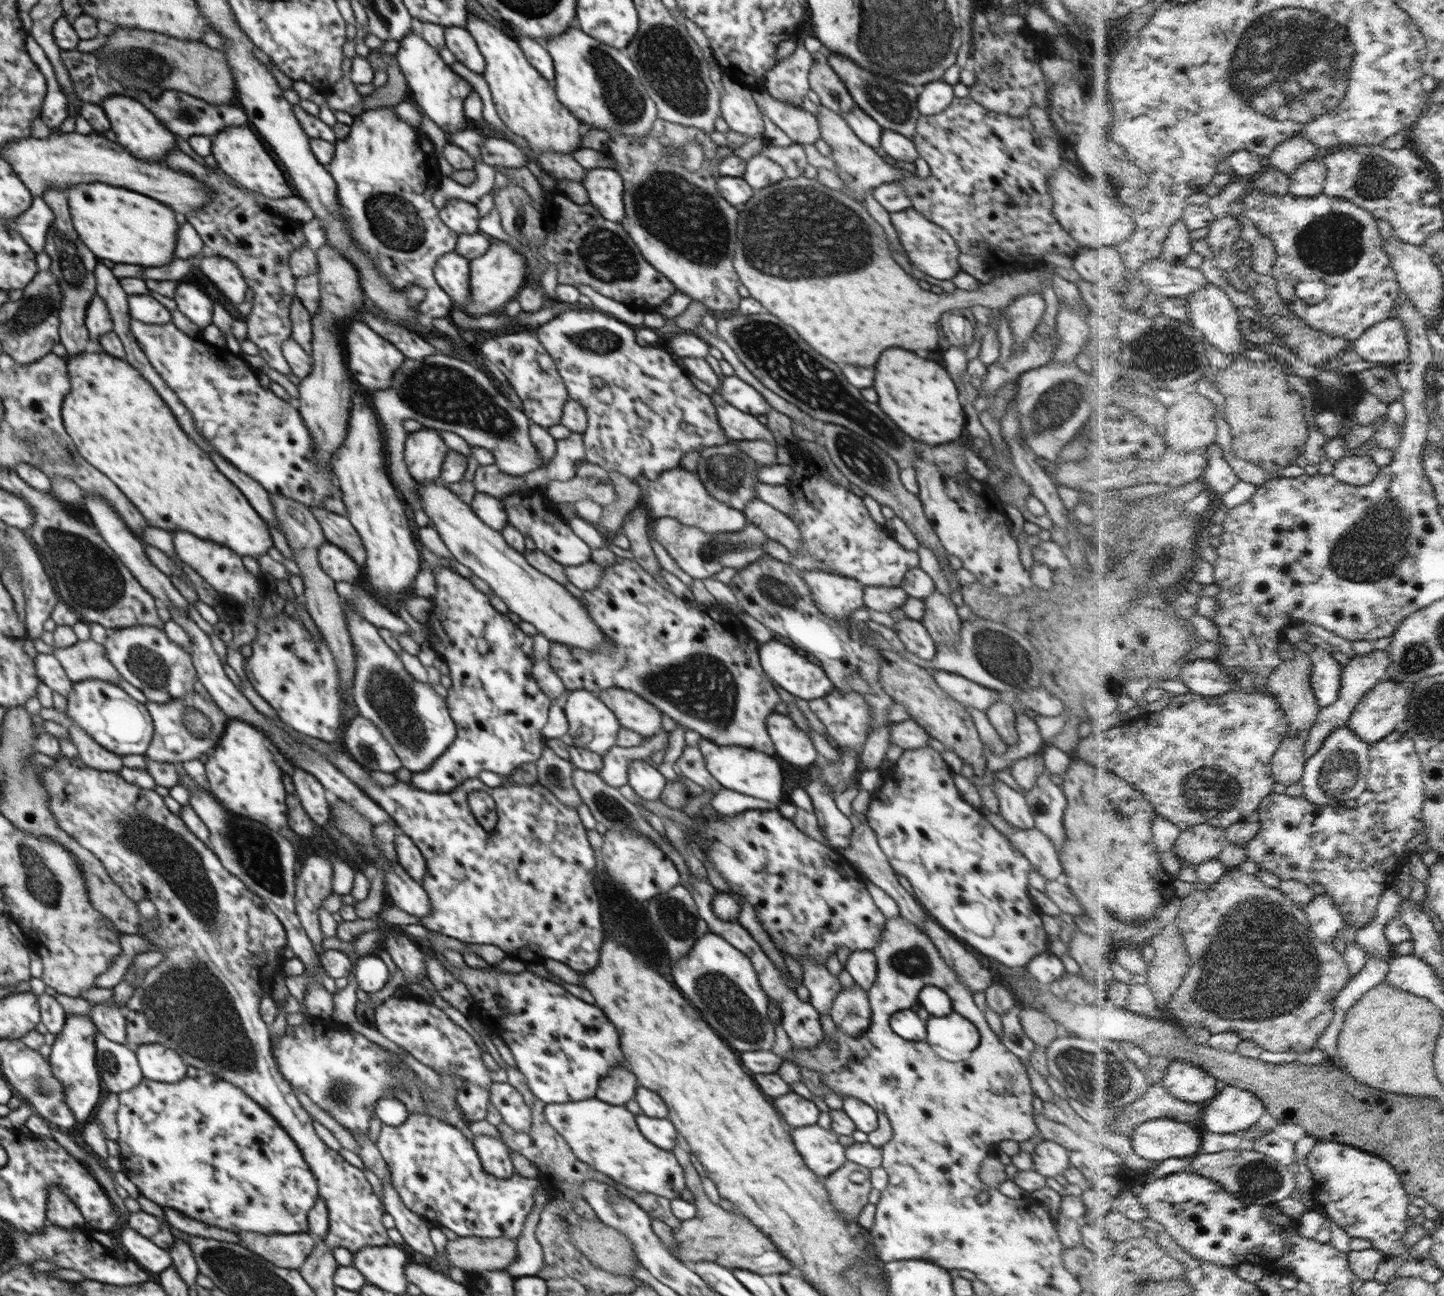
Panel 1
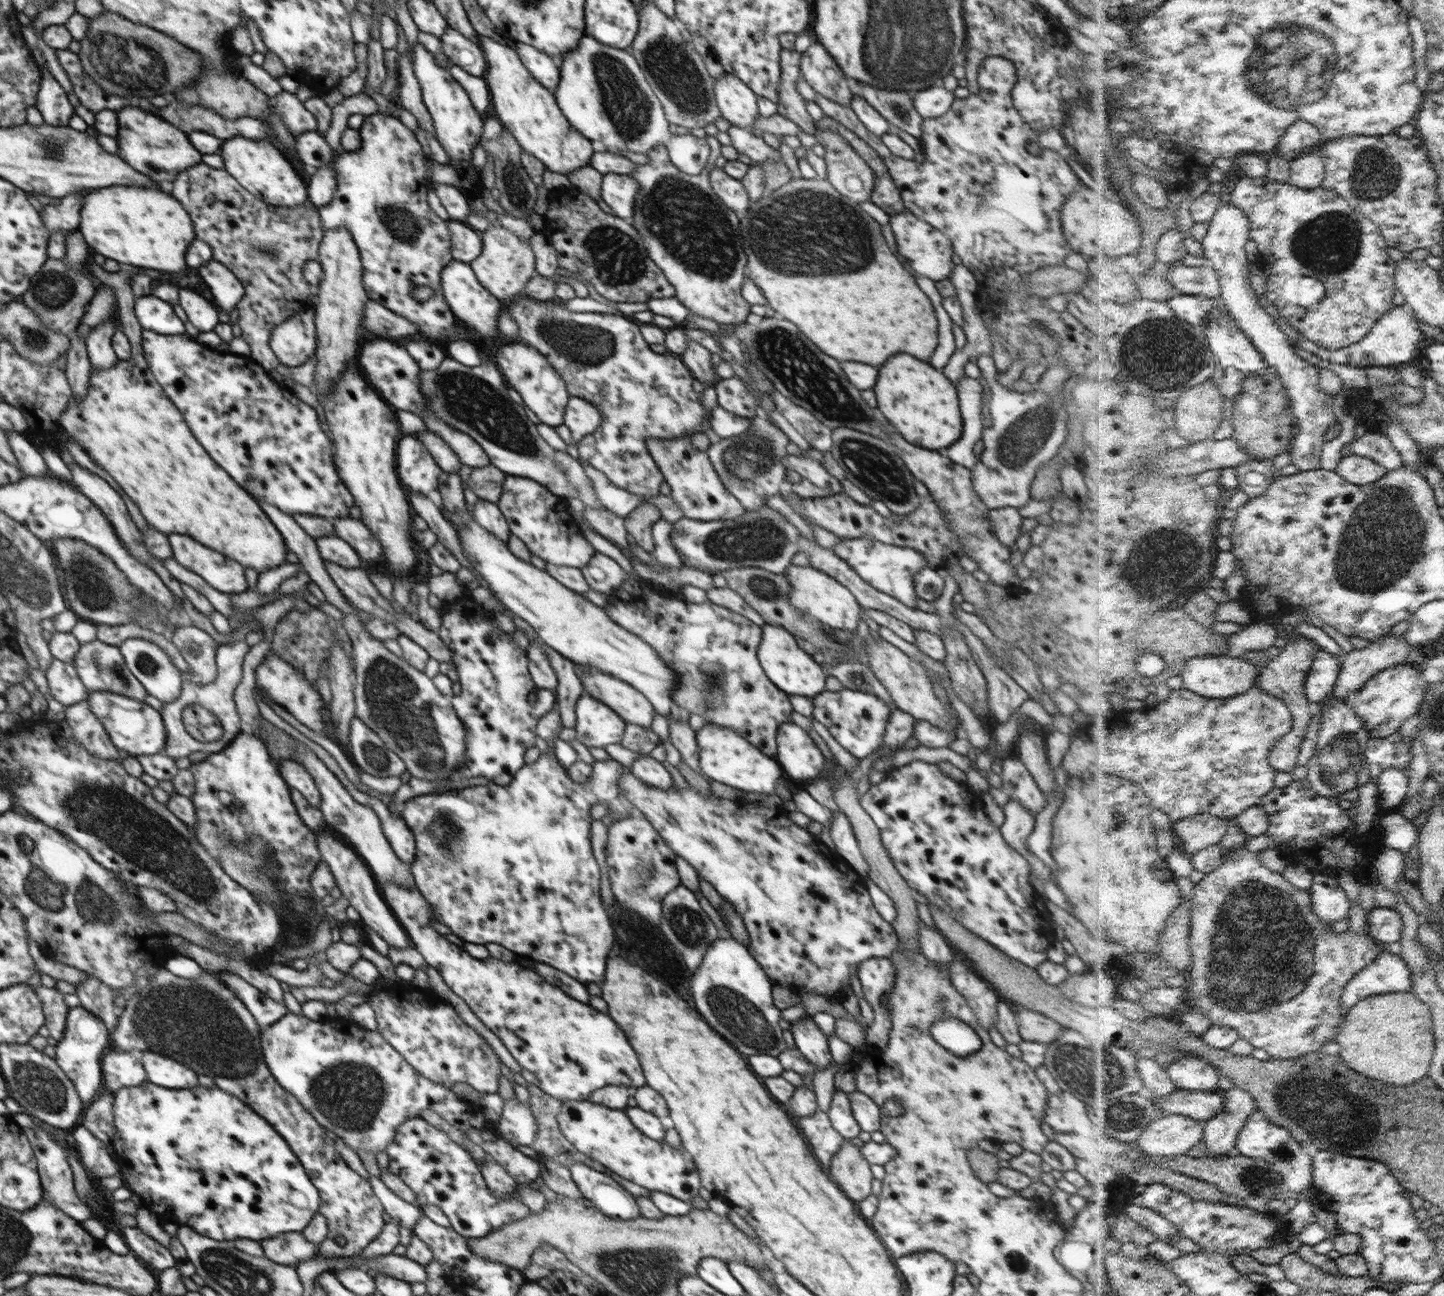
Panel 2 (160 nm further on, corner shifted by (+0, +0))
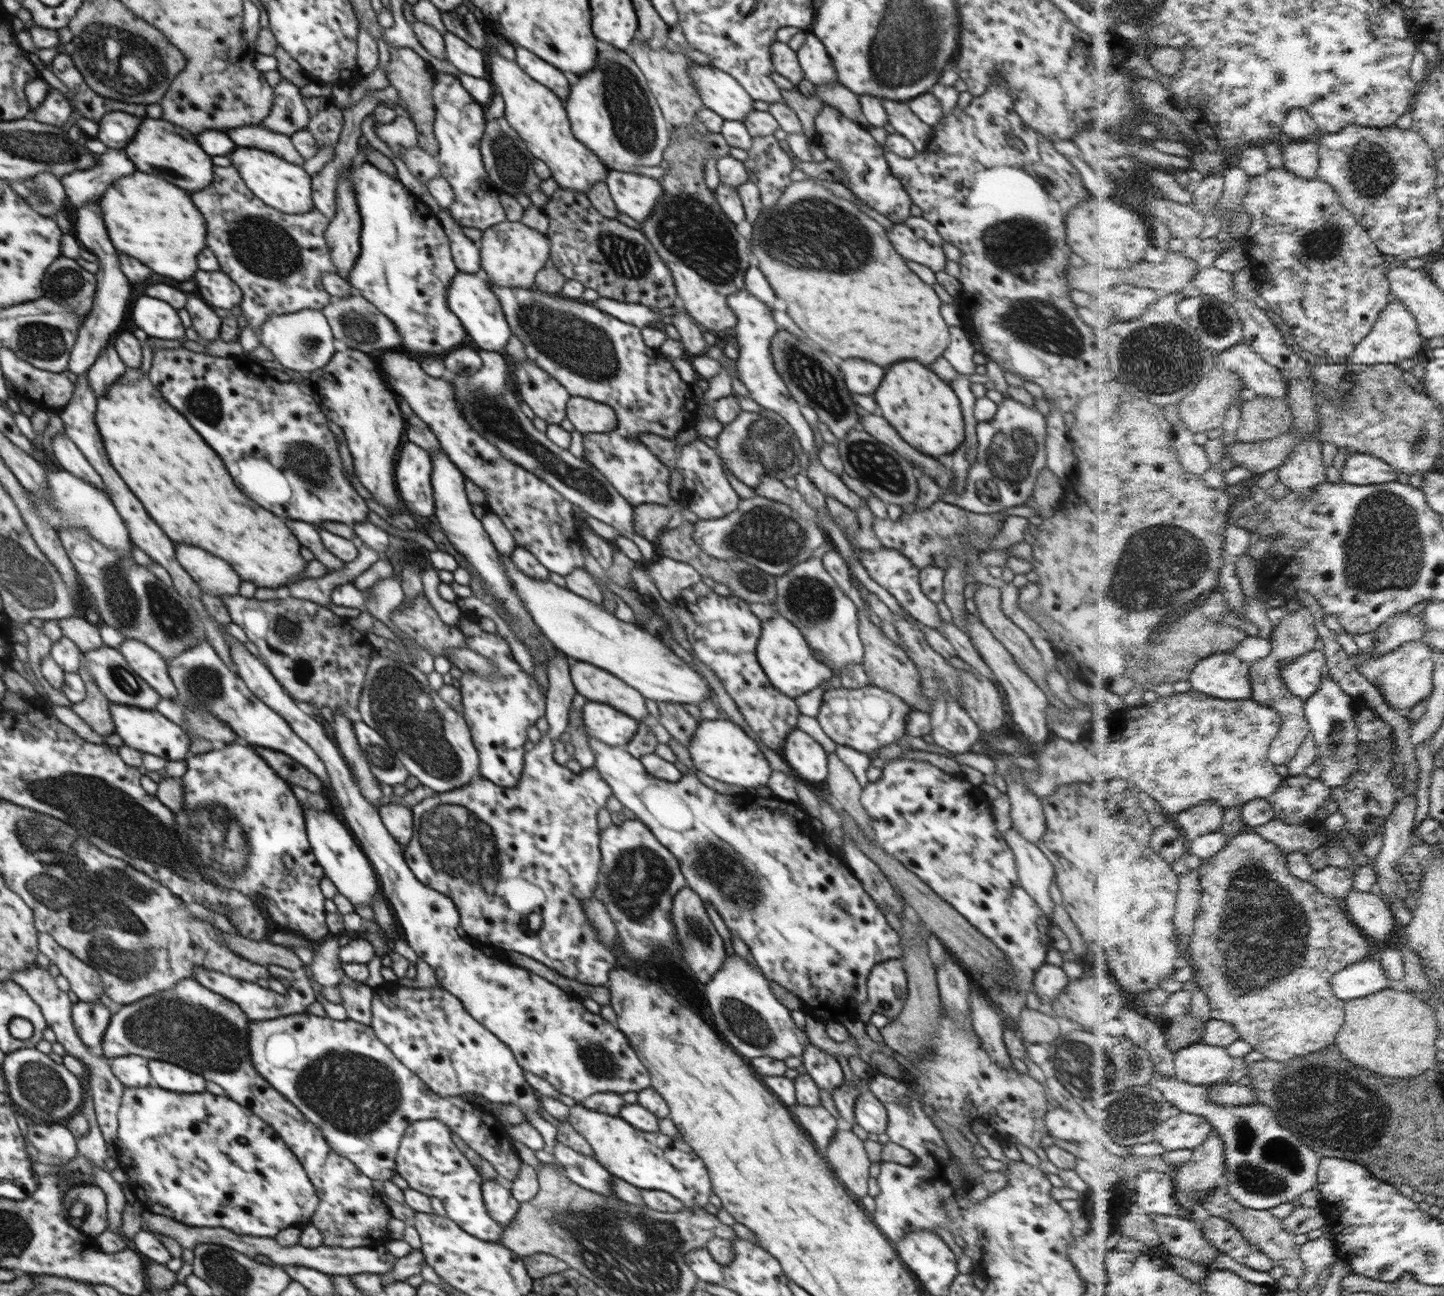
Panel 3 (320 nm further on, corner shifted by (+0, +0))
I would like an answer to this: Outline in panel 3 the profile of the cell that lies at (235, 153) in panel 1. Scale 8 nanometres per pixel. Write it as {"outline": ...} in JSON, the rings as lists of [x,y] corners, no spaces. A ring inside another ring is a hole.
{"outline":[[[247,146],[235,148],[228,157],[246,186],[264,204],[286,214],[304,214],[315,208],[311,193],[311,183],[315,179],[304,171],[304,166],[290,164],[271,152]]]}

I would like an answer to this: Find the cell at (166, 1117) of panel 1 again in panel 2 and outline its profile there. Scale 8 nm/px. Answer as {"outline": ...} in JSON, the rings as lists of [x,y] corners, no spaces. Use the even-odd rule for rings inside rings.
{"outline":[[[146,1080],[138,1086],[118,1089],[113,1097],[115,1098],[113,1114],[116,1135],[112,1138],[111,1145],[114,1147],[119,1175],[124,1179],[125,1186],[139,1196],[140,1208],[154,1212],[160,1221],[170,1222],[173,1220],[179,1225],[187,1225],[198,1234],[214,1240],[234,1241],[236,1238],[250,1238],[250,1240],[261,1241],[284,1233],[301,1233],[318,1212],[321,1196],[289,1144],[278,1132],[274,1131],[274,1128],[264,1118],[230,1093],[218,1087],[210,1088],[200,1084],[188,1089],[164,1088]]]}

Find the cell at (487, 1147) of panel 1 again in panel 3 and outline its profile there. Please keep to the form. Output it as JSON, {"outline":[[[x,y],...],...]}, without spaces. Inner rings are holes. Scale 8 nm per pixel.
{"outline":[[[493,1178],[483,1181],[481,1193],[488,1214],[503,1228],[509,1226],[520,1206],[520,1203],[512,1196],[511,1190],[500,1185]]]}

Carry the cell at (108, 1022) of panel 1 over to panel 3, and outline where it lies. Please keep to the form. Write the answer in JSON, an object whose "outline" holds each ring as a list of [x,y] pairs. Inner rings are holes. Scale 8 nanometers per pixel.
{"outline":[[[37,933],[37,941],[39,942],[39,952],[43,952],[49,960],[58,966],[61,975],[65,976],[69,982],[70,989],[78,997],[80,1002],[98,1002],[102,994],[104,994],[103,984],[100,975],[94,968],[82,962],[75,954],[72,954],[67,948],[54,940],[50,933]]]}

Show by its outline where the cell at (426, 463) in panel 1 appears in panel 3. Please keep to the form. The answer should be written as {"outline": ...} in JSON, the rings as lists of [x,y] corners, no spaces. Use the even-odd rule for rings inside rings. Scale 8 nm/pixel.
{"outline":[[[413,442],[406,443],[395,464],[395,485],[402,505],[418,518],[434,514],[431,455]]]}

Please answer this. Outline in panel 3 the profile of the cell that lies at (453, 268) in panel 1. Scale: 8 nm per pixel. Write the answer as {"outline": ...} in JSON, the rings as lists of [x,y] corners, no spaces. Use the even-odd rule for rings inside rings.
{"outline":[[[458,271],[452,279],[446,300],[450,311],[458,316],[466,332],[470,334],[470,338],[474,340],[478,348],[488,350],[488,352],[505,354],[505,346],[510,340],[512,331],[498,297],[492,292],[487,281],[482,280],[476,273]]]}

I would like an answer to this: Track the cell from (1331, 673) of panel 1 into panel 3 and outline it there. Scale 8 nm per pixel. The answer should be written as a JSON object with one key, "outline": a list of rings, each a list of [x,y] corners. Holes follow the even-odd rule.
{"outline":[[[1318,650],[1285,666],[1285,683],[1293,689],[1294,694],[1307,701],[1320,690],[1326,676],[1327,657],[1326,652]]]}

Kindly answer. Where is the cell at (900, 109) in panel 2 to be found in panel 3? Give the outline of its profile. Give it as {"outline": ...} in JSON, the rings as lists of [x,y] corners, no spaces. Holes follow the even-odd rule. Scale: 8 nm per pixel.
{"outline":[[[878,99],[888,115],[888,122],[895,128],[895,132],[907,138],[914,149],[922,152],[928,145],[934,128],[922,122],[909,107],[908,101],[890,101]]]}

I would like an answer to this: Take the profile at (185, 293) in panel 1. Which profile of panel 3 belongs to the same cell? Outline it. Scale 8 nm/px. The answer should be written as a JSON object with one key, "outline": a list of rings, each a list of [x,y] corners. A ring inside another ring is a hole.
{"outline":[[[188,298],[186,310],[192,316],[192,328],[199,334],[202,342],[219,338],[222,322],[206,302],[202,302],[200,298]]]}

